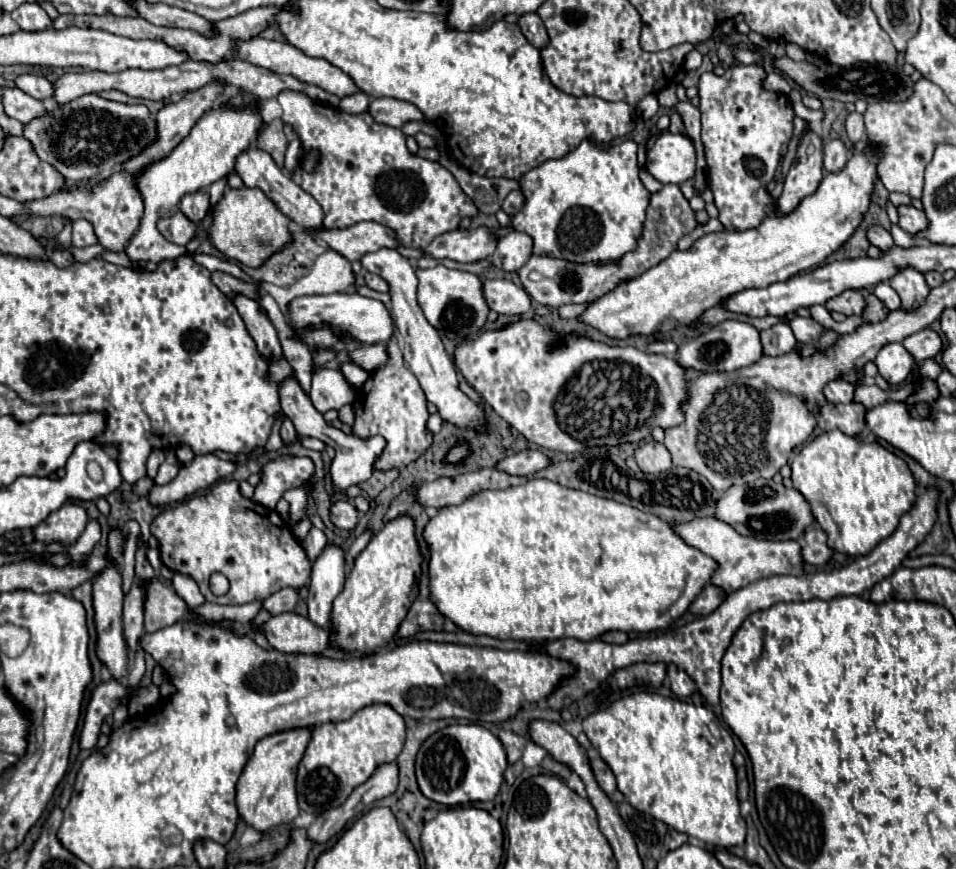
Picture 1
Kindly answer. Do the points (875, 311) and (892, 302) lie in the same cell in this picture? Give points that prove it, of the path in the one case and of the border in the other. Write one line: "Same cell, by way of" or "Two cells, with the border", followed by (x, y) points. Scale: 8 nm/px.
Two cells, with the border (871, 292), (881, 302), (883, 302), (883, 304), (890, 311)

